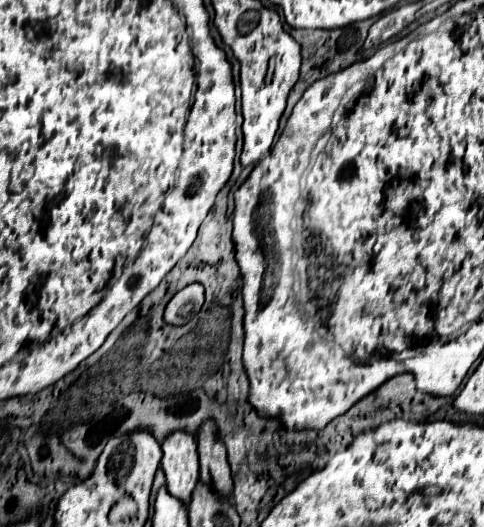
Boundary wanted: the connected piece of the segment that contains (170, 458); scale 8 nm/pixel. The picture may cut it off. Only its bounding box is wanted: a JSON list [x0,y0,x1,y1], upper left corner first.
[162,431,198,501]

